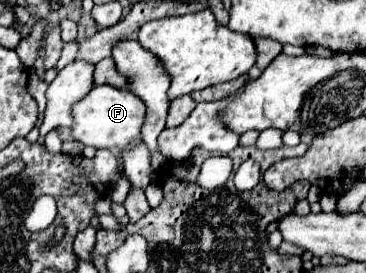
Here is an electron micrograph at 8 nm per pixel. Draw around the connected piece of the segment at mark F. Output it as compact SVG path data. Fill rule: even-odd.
M95 86L87 98L73 106L73 138L91 148L109 148L117 152L131 150L141 144L141 126L145 124L147 104L129 90L111 86Z

